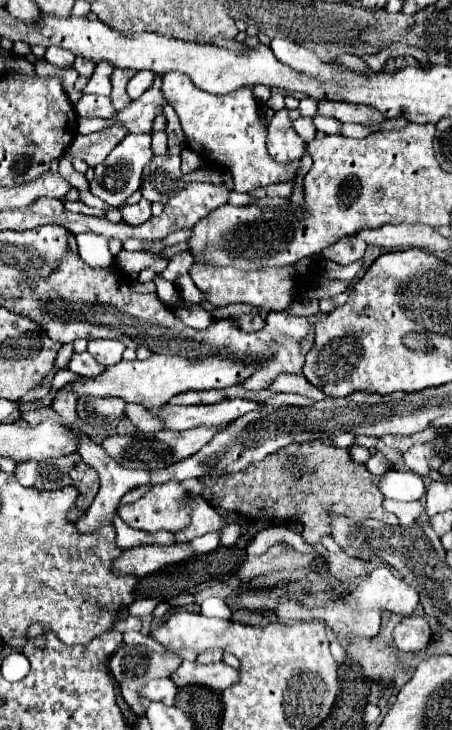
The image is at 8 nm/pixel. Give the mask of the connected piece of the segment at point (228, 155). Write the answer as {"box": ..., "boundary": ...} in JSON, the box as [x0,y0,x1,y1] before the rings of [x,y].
{"box":[163,72,301,192],"boundary":[[[179,72],[163,76],[163,96],[179,116],[187,146],[195,150],[209,170],[225,170],[233,176],[233,188],[247,192],[257,186],[289,182],[299,174],[301,162],[281,164],[267,152],[267,128],[261,124],[259,104],[251,88],[241,88],[225,96],[213,96],[199,90],[191,78]]]}

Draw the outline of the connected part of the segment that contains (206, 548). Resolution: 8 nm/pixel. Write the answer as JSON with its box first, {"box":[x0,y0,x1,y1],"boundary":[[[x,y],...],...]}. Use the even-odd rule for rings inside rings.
{"box":[189,532,219,556],"boundary":[[[209,532],[209,534],[201,536],[201,538],[195,538],[189,546],[193,550],[193,556],[211,552],[211,550],[215,550],[219,546],[219,532]]]}

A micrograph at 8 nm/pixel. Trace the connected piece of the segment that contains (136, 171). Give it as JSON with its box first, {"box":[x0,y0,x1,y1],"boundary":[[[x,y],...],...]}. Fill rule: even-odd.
{"box":[91,134,153,206],"boundary":[[[127,134],[105,158],[103,164],[95,166],[95,176],[91,180],[91,192],[93,196],[99,196],[109,206],[123,206],[125,200],[139,190],[141,186],[141,172],[153,158],[151,152],[151,136],[149,134]]]}

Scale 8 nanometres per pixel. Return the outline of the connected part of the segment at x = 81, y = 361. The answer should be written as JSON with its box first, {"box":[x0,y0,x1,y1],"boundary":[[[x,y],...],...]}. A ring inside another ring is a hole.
{"box":[69,352,105,378],"boundary":[[[81,352],[81,354],[73,354],[69,362],[69,370],[85,378],[97,378],[105,370],[105,366],[99,366],[99,362],[95,362],[95,358],[91,358],[89,352]]]}

